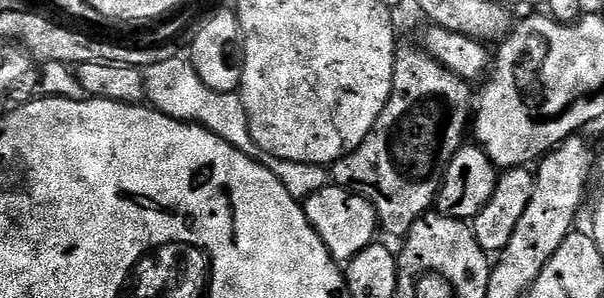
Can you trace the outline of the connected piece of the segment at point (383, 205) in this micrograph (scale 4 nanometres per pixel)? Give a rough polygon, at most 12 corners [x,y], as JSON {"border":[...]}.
{"border":[[398,48],[391,95],[331,181],[404,238],[471,125],[470,86]]}

